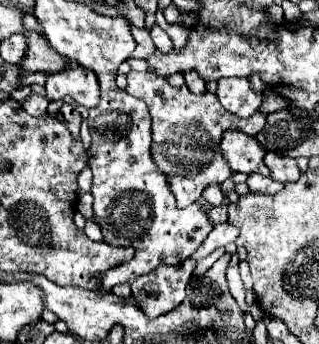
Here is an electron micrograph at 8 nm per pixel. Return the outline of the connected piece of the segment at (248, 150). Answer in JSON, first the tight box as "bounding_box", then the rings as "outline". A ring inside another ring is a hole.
{"bounding_box":[221,131,270,176],"outline":[[[227,131],[223,133],[223,141],[221,141],[221,153],[227,159],[227,163],[231,165],[233,171],[241,171],[241,173],[261,173],[269,176],[270,172],[263,162],[263,147],[259,145],[259,141],[251,135],[239,133],[239,131]]]}

